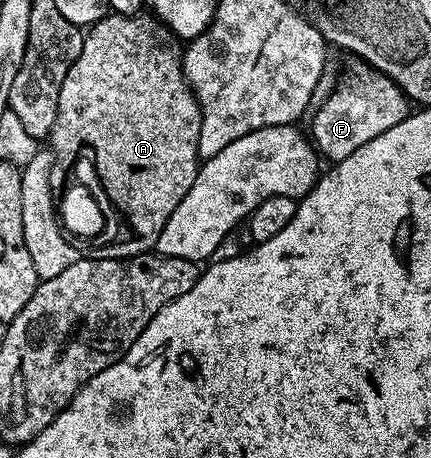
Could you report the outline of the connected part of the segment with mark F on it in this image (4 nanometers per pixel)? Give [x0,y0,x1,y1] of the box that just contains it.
[310,61,409,163]

